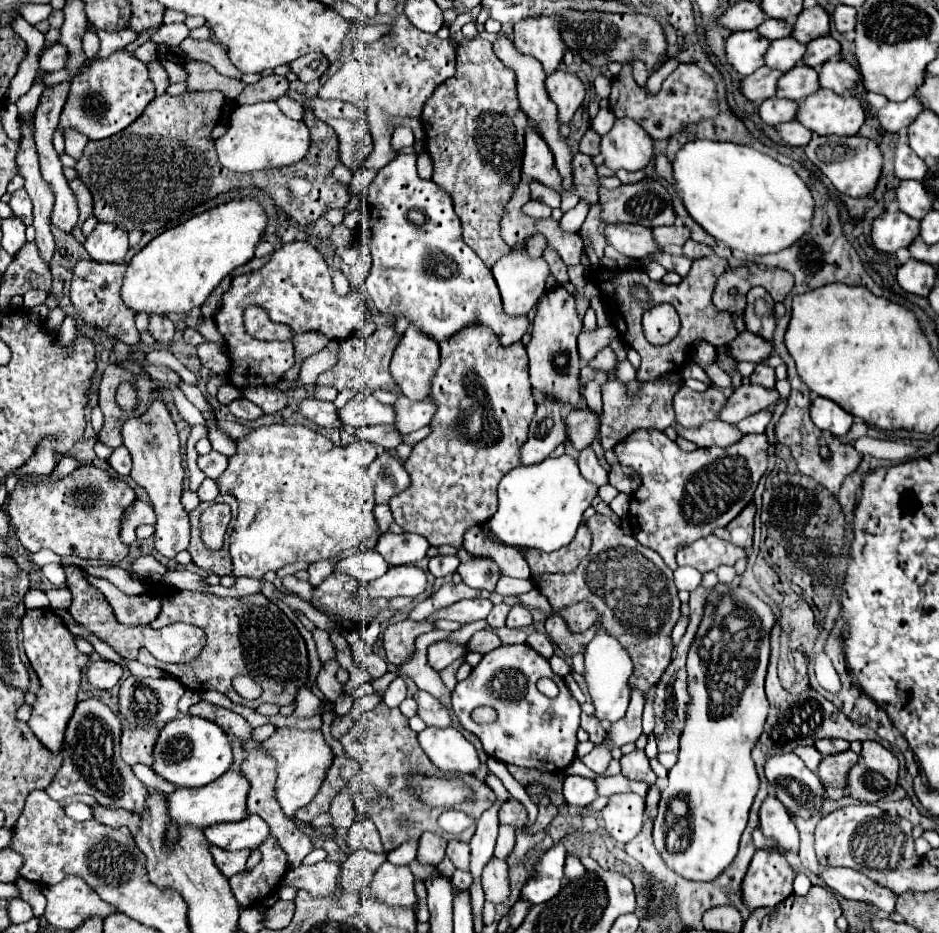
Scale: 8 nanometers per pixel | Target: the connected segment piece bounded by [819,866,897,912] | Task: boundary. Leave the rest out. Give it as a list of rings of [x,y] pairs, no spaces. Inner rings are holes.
[[[827,866],[821,874],[819,880],[835,894],[841,894],[847,900],[859,900],[867,902],[871,906],[879,906],[881,910],[891,912],[895,908],[897,894],[875,886],[865,874],[853,870],[853,868],[833,868]]]

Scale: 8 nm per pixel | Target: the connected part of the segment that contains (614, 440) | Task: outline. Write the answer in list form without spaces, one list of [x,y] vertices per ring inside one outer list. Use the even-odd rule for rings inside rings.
[[[659,378],[655,382],[641,382],[641,388],[635,394],[627,392],[627,386],[619,380],[609,380],[603,386],[603,416],[601,416],[601,446],[611,450],[615,444],[623,442],[635,430],[665,430],[675,422],[673,396],[679,390],[681,382],[669,382]]]

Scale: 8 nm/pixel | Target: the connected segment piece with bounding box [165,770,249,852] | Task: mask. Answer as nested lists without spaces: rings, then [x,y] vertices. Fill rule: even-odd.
[[[225,772],[219,776],[215,782],[203,786],[203,788],[179,788],[167,794],[167,804],[169,804],[169,824],[165,832],[165,852],[171,852],[173,846],[179,842],[179,830],[181,826],[195,826],[195,828],[209,828],[217,822],[239,822],[243,820],[245,814],[245,800],[247,800],[247,778],[241,772]]]

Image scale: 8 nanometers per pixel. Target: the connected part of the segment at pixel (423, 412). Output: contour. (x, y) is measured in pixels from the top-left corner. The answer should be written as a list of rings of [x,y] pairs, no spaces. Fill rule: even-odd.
[[[403,396],[403,400],[395,402],[395,428],[403,436],[411,434],[427,426],[433,414],[435,414],[435,404],[429,398],[421,402],[413,402]]]

